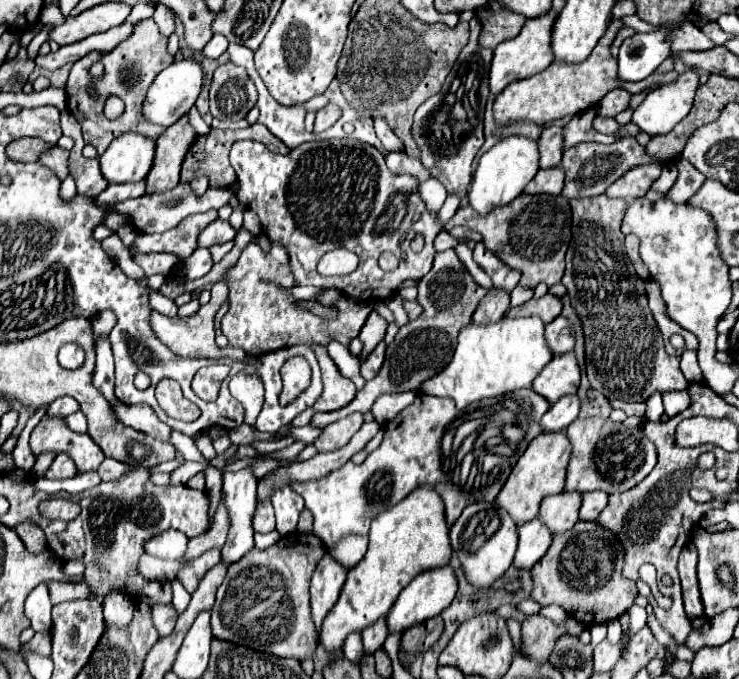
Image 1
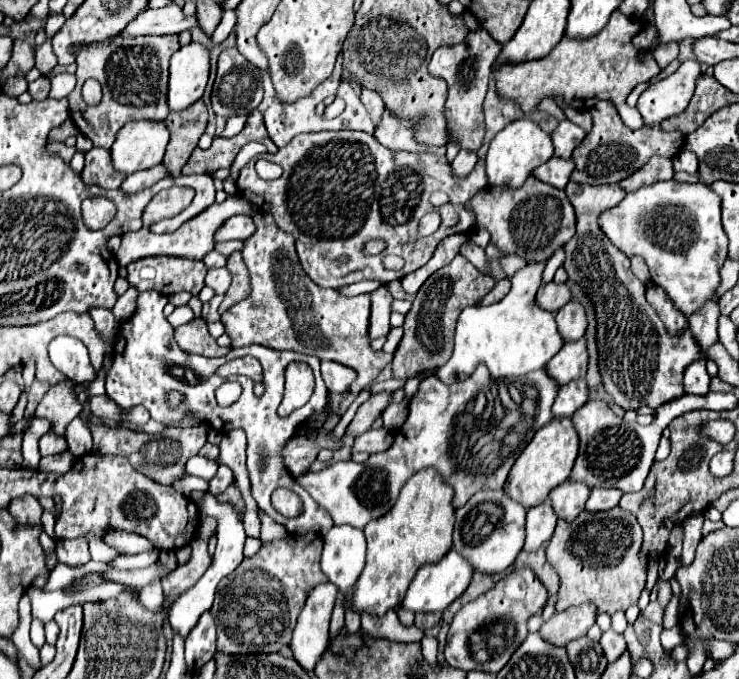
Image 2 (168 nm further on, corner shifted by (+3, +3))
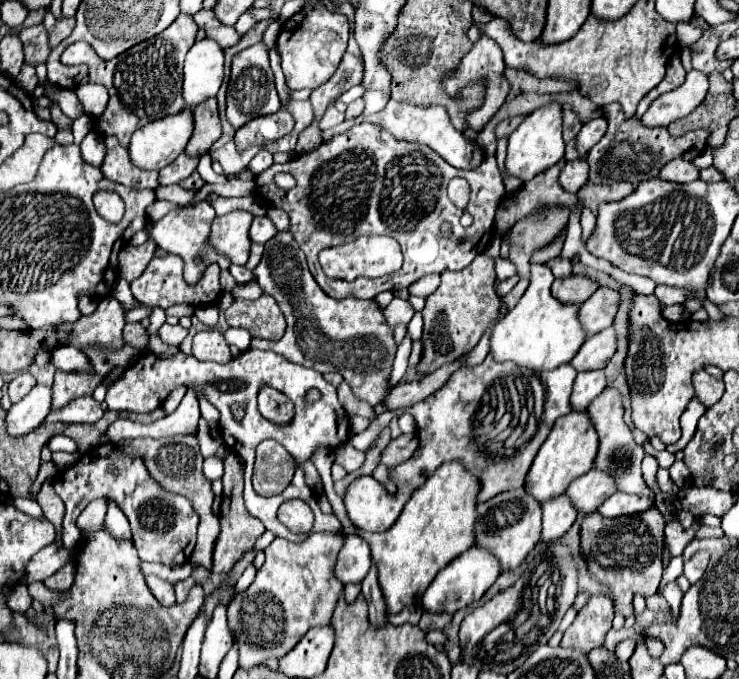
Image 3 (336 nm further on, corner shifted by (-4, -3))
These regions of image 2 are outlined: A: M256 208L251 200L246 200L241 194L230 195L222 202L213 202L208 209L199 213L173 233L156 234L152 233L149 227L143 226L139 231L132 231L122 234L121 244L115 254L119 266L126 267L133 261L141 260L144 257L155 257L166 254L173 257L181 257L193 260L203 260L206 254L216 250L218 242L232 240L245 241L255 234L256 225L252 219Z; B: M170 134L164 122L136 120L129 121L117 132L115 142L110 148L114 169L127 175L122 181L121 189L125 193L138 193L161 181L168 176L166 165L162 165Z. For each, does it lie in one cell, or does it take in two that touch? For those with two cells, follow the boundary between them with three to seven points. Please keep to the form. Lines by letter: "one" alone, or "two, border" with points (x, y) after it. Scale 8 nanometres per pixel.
A: two, border (250, 215), (248, 213), (240, 213), (231, 216), (214, 234), (217, 242)
B: two, border (161, 163), (158, 162), (148, 168), (136, 170), (127, 176)

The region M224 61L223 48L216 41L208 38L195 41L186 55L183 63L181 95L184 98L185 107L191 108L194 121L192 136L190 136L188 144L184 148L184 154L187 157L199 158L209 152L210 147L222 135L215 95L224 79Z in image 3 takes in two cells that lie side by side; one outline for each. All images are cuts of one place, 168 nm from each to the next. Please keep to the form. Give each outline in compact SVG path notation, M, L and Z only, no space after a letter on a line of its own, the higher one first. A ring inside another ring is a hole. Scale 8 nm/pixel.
M204 38L194 42L183 63L181 95L184 98L185 107L194 108L200 103L207 102L207 99L215 97L224 79L224 61L223 48L216 41Z
M217 97L191 108L194 121L192 136L184 148L187 157L199 158L209 152L210 147L222 135L221 121L217 107Z

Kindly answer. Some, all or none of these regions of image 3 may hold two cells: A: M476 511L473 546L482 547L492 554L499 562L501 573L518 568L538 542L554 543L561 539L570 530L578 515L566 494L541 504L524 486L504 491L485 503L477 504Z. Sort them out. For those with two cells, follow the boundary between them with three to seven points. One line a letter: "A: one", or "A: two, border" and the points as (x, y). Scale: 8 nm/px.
A: two, border (541, 504), (540, 522), (541, 540)

